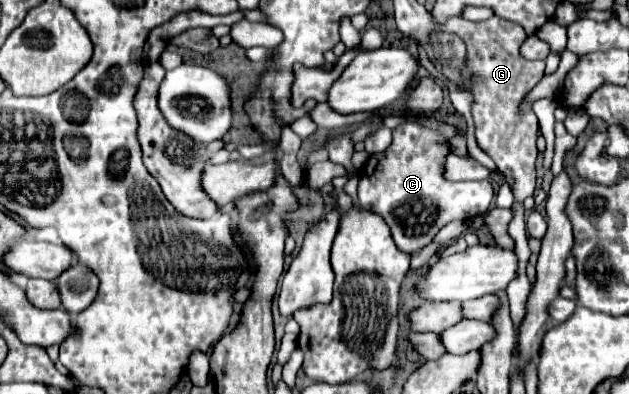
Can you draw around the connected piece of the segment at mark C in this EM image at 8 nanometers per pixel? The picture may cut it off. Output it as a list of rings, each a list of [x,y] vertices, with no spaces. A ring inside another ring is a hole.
[[[405,123],[393,131],[393,143],[379,157],[371,157],[361,171],[359,201],[363,207],[377,211],[385,219],[385,223],[389,225],[391,235],[395,239],[395,245],[401,251],[407,251],[407,253],[419,251],[421,247],[429,245],[431,239],[435,237],[435,233],[443,225],[447,225],[449,221],[453,221],[453,219],[467,221],[467,219],[473,219],[477,215],[485,215],[493,203],[493,187],[489,181],[451,183],[451,181],[445,181],[441,177],[441,173],[443,173],[441,165],[443,165],[443,159],[447,155],[447,149],[441,145],[443,141],[445,139],[431,129],[425,129],[417,123]]]

